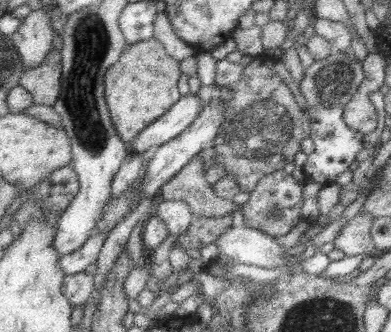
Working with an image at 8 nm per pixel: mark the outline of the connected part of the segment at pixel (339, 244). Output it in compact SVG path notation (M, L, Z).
M361 213L349 219L332 240L334 248L343 252L345 257L361 253L373 255L375 248L370 237L372 221L373 218Z

